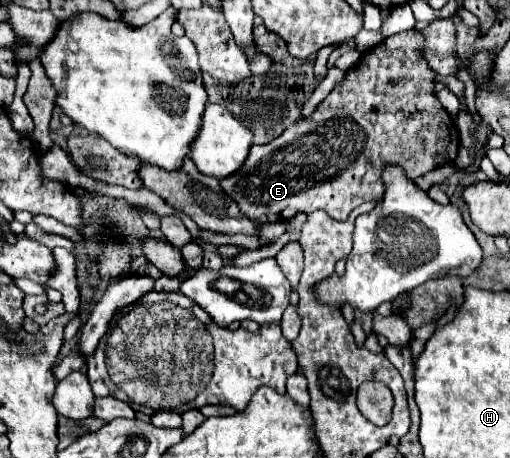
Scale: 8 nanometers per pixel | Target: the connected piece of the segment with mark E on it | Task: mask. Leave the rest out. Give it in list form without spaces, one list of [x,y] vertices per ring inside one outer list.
[[[408,30],[386,38],[370,48],[346,72],[344,82],[318,104],[316,112],[302,122],[296,122],[270,144],[252,146],[248,162],[232,176],[224,178],[222,188],[230,198],[236,198],[240,210],[254,222],[284,222],[298,212],[310,214],[312,210],[326,210],[332,218],[344,220],[364,202],[382,202],[384,182],[382,172],[386,164],[396,164],[404,170],[408,180],[414,180],[434,168],[456,162],[458,156],[458,130],[452,116],[442,108],[434,94],[436,72],[424,60],[424,38],[416,30]]]

